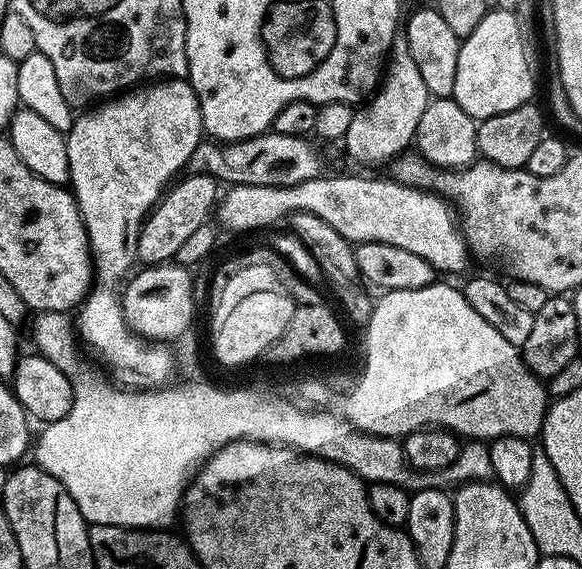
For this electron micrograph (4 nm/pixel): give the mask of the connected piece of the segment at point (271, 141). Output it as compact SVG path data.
M271 131L260 133L245 141L230 141L217 143L211 139L201 140L198 147L190 155L186 166L189 174L204 173L208 177L215 177L217 182L225 186L249 185L250 187L294 187L298 183L306 183L306 179L321 176L320 153L311 145L311 140L295 137L294 135L278 135Z

